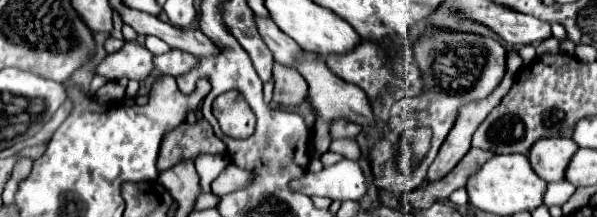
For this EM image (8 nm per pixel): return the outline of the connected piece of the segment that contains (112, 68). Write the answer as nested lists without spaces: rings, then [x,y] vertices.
[[[126,41],[120,51],[108,55],[98,65],[96,73],[108,77],[110,81],[118,81],[120,77],[142,81],[152,75],[154,69],[154,55],[136,41]]]

